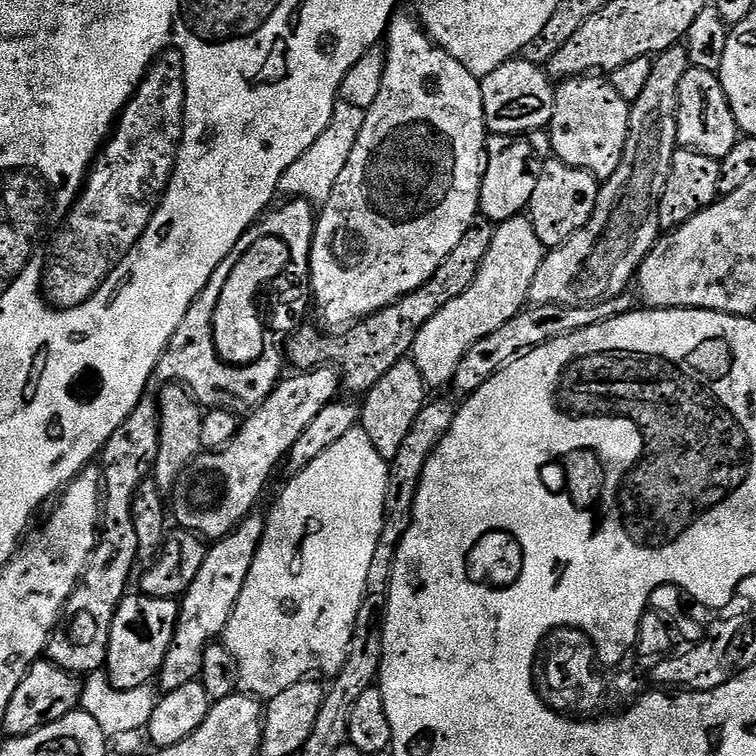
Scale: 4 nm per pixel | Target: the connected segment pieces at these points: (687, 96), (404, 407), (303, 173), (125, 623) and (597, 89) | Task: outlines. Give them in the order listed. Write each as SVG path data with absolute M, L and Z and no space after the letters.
M689 67L678 86L678 144L681 149L700 152L721 161L734 150L738 139L736 119L720 85L719 75Z
M405 358L390 366L380 381L363 397L360 410L359 427L374 442L374 450L382 454L382 458L391 462L394 454L398 454L406 434L410 434L410 426L414 426L414 418L424 408L430 392L424 383L418 366L410 358Z
M339 99L335 104L329 126L318 136L318 141L314 142L310 150L286 170L279 180L277 191L282 196L284 194L286 198L309 200L316 206L325 204L333 192L338 176L342 174L342 169L346 166L346 161L357 142L358 133L362 130L364 121L363 109Z
M126 594L120 600L114 622L110 626L110 642L106 654L109 682L120 691L151 685L159 677L166 650L170 650L170 642L174 642L174 630L180 617L180 606L176 600L132 595Z
M600 74L576 76L573 80L563 81L556 88L554 114L550 125L552 132L552 152L555 159L566 162L566 166L574 166L578 170L593 172L597 180L603 182L610 179L624 157L624 147L628 142L628 123L630 122L630 104L618 94L611 79Z

